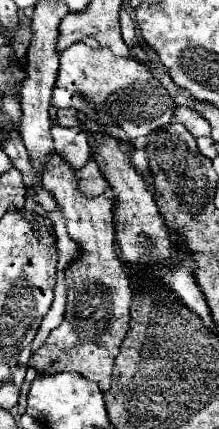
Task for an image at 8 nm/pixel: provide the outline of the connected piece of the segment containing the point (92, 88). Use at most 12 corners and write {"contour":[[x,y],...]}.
{"contour":[[61,52],[51,104],[129,140],[171,122],[169,92],[147,64]]}

